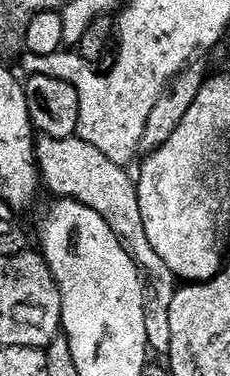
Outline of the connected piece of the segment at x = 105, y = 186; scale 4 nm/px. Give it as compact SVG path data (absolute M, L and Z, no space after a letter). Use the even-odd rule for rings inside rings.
M76 136L72 138L38 137L35 142L35 161L40 181L57 194L58 199L69 198L73 202L91 208L91 212L99 212L103 220L115 232L115 236L125 244L125 249L133 256L138 267L161 266L159 252L151 248L151 240L147 240L147 232L143 228L143 216L139 212L139 196L136 181L129 178L126 167L115 164L99 152L99 148L91 148L91 144Z

